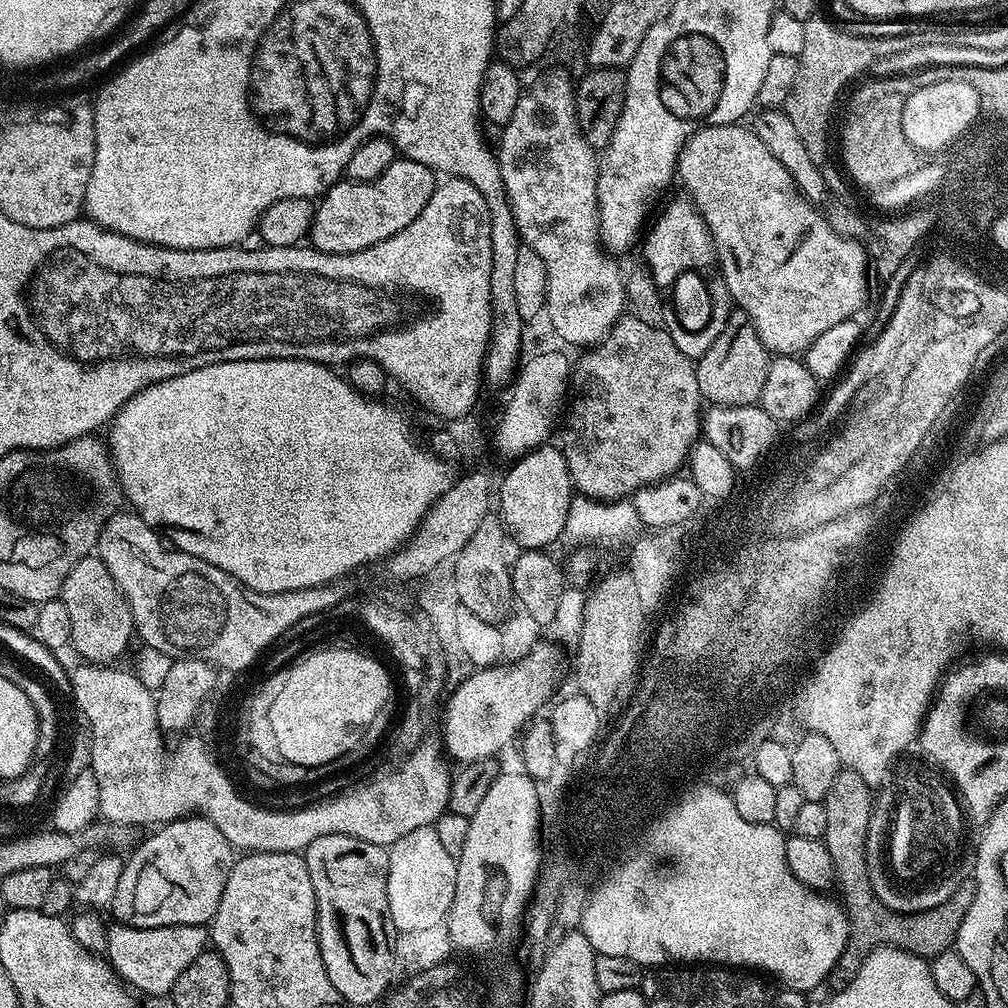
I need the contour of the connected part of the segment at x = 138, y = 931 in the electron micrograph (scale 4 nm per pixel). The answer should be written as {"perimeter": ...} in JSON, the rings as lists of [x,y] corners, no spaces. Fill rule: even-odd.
{"perimeter":[[[119,922],[113,925],[108,928],[106,959],[129,989],[145,992],[148,996],[167,997],[174,982],[178,982],[178,974],[182,974],[182,970],[186,970],[186,966],[190,966],[190,962],[194,962],[194,958],[210,944],[209,929],[203,924],[175,924],[161,928],[135,928]]]}

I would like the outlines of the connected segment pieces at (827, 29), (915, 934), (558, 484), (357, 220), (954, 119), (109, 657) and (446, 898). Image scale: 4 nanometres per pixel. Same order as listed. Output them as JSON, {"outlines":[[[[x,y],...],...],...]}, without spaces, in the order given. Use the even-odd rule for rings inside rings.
{"outlines":[[[[817,14],[804,21],[806,43],[802,45],[802,54],[798,58],[798,74],[782,105],[782,111],[794,124],[807,154],[819,166],[828,156],[828,119],[832,116],[832,107],[840,91],[859,72],[867,73],[872,63],[881,56],[902,54],[902,50],[910,50],[918,43],[917,37],[912,36],[884,36],[881,40],[876,36],[855,36],[852,32],[843,32],[845,29],[831,19],[823,20],[822,16]]],[[[968,878],[959,881],[952,897],[932,909],[926,909],[925,912],[900,913],[890,910],[890,907],[884,906],[878,900],[874,890],[868,892],[868,900],[845,900],[842,902],[844,912],[852,908],[852,914],[847,917],[852,948],[846,945],[845,952],[848,956],[843,956],[844,960],[838,958],[837,964],[840,968],[834,965],[836,976],[827,977],[827,987],[832,987],[833,993],[841,992],[844,989],[844,980],[850,980],[858,974],[862,962],[867,960],[875,948],[901,948],[904,952],[925,958],[936,957],[951,949],[958,938],[958,930],[966,918],[966,910],[970,910],[975,897],[976,881]]],[[[541,446],[517,459],[512,469],[498,484],[498,508],[507,535],[517,540],[521,549],[547,549],[548,544],[558,541],[564,535],[566,514],[574,495],[574,485],[563,451],[559,447]]],[[[398,158],[370,182],[359,184],[357,180],[341,178],[319,197],[312,219],[311,247],[319,252],[346,254],[366,250],[398,234],[398,230],[406,230],[422,214],[422,206],[430,202],[437,183],[437,173],[422,162],[407,158]]],[[[957,80],[934,82],[930,86],[915,88],[904,97],[902,110],[902,134],[912,143],[917,153],[927,154],[932,148],[940,148],[940,144],[948,144],[972,116],[976,116],[982,108],[980,96],[969,84]]],[[[86,555],[74,565],[62,582],[58,599],[65,604],[70,616],[70,644],[72,648],[76,647],[80,660],[97,666],[108,666],[119,661],[116,659],[134,640],[132,611],[99,556]]],[[[435,827],[410,830],[388,854],[388,905],[397,933],[427,930],[444,924],[456,889],[457,857],[446,854]]]]}

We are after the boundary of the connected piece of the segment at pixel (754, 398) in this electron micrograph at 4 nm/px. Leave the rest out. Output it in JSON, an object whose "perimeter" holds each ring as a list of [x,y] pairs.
{"perimeter":[[[729,319],[722,334],[699,357],[696,377],[701,397],[709,405],[746,407],[755,405],[761,399],[767,378],[770,353],[758,338],[754,326],[747,319]]]}

